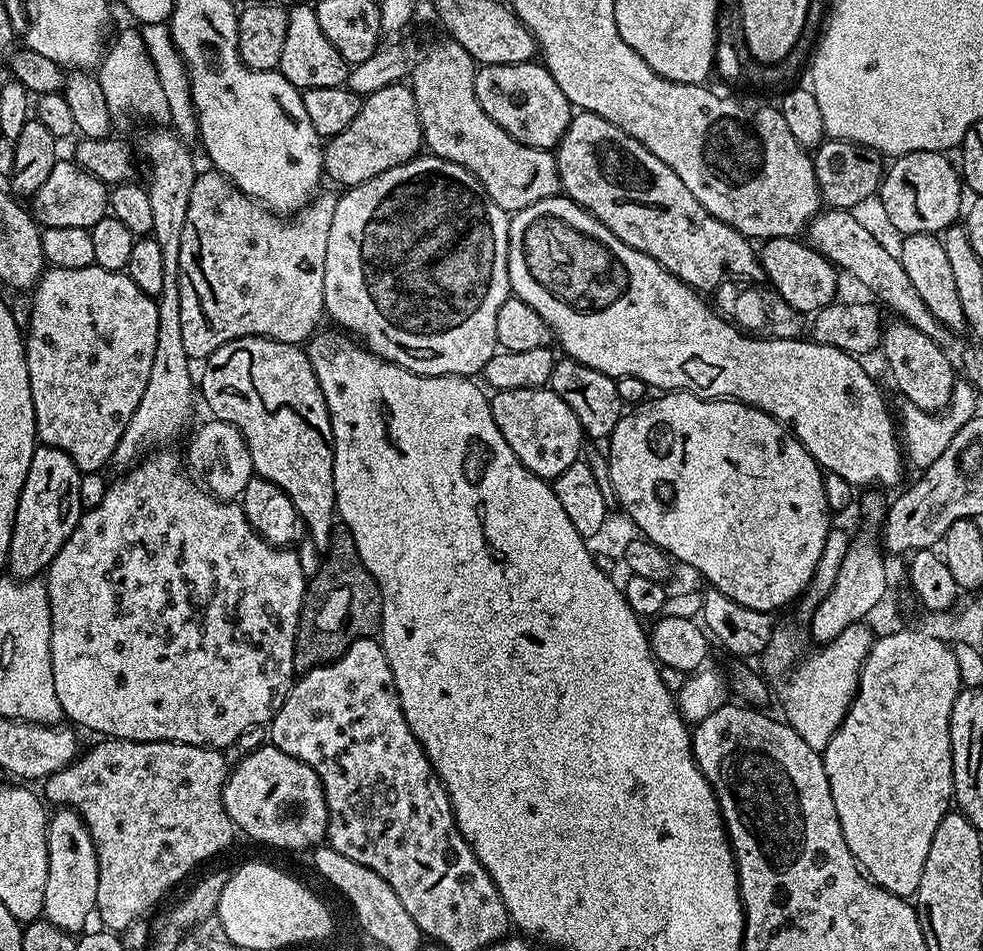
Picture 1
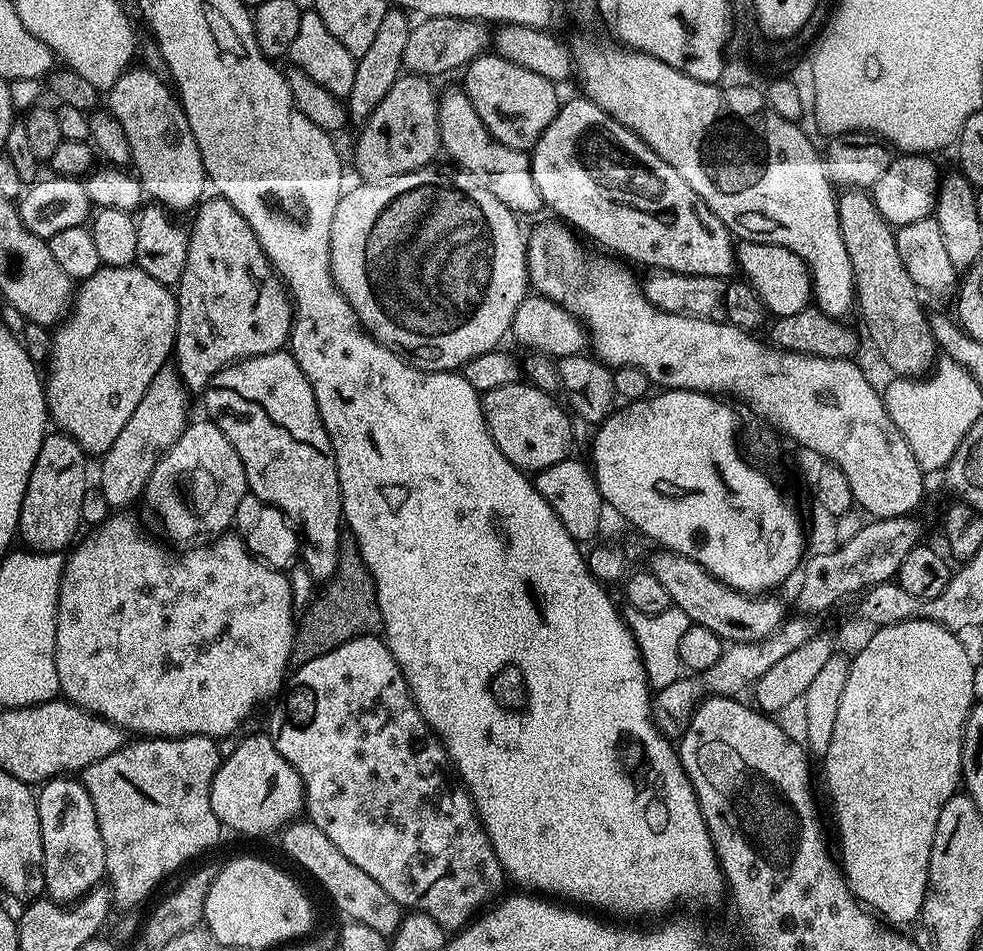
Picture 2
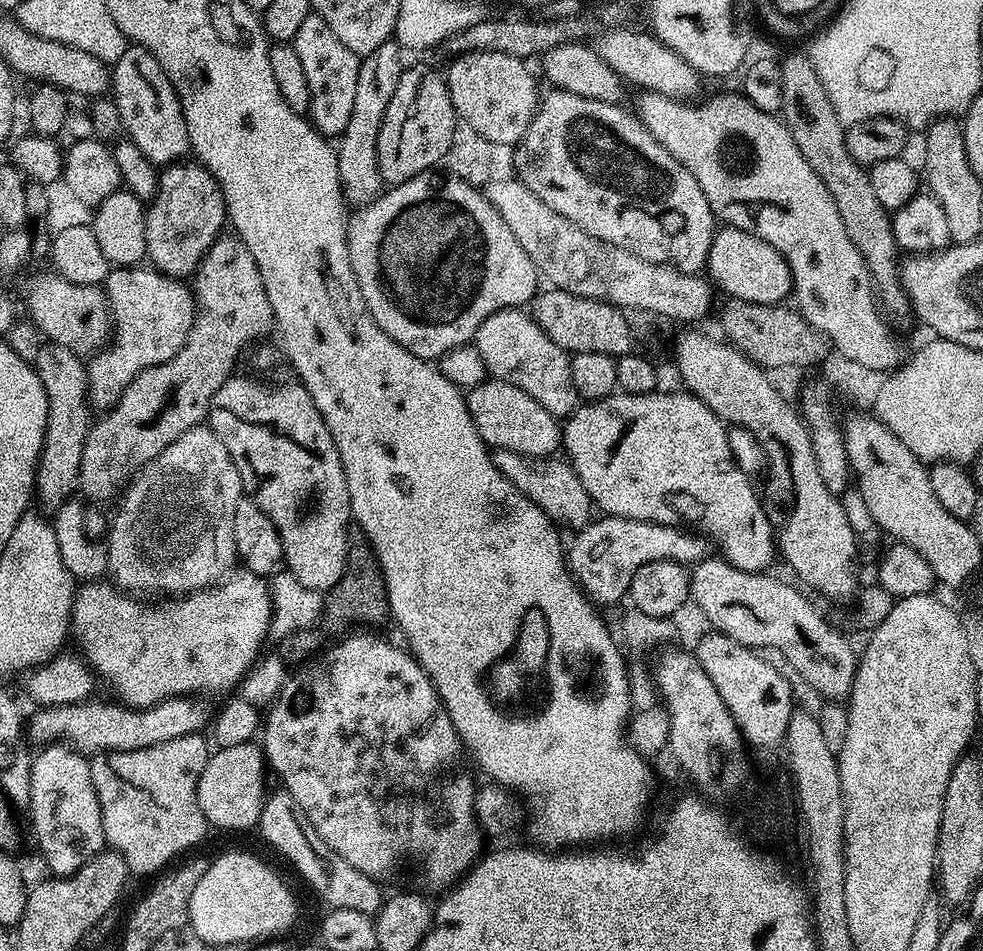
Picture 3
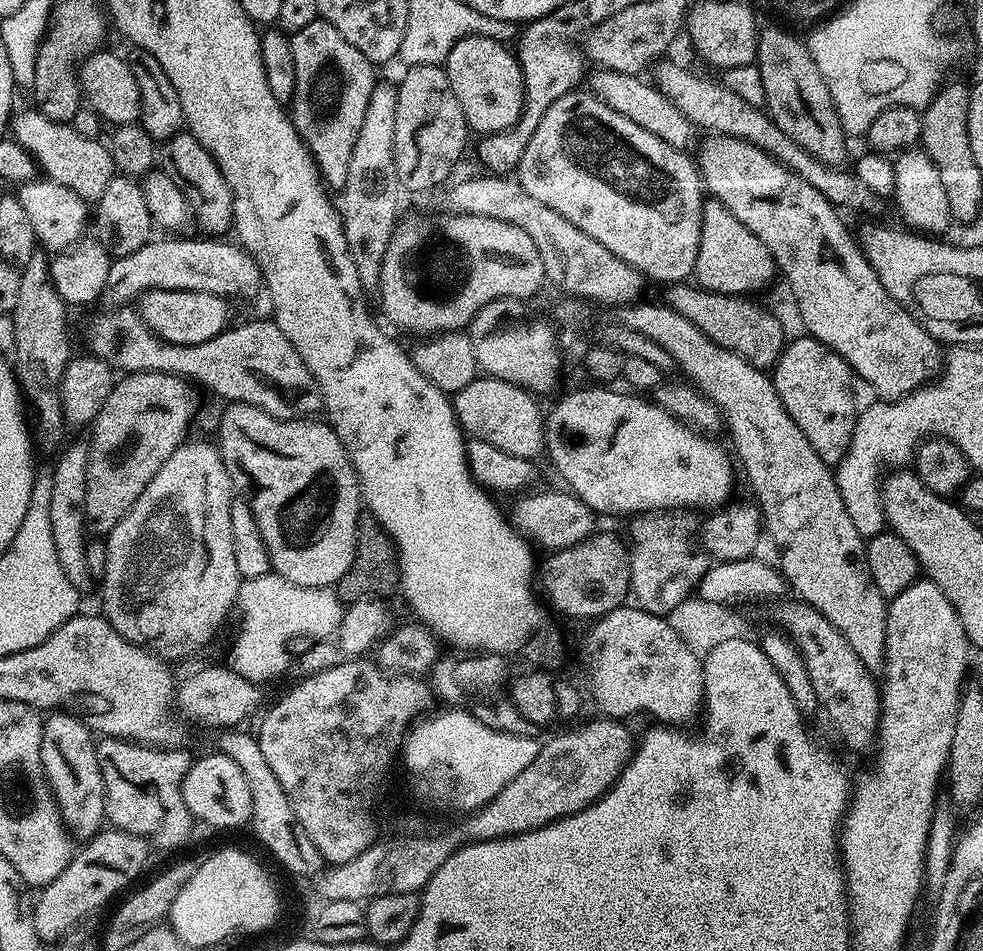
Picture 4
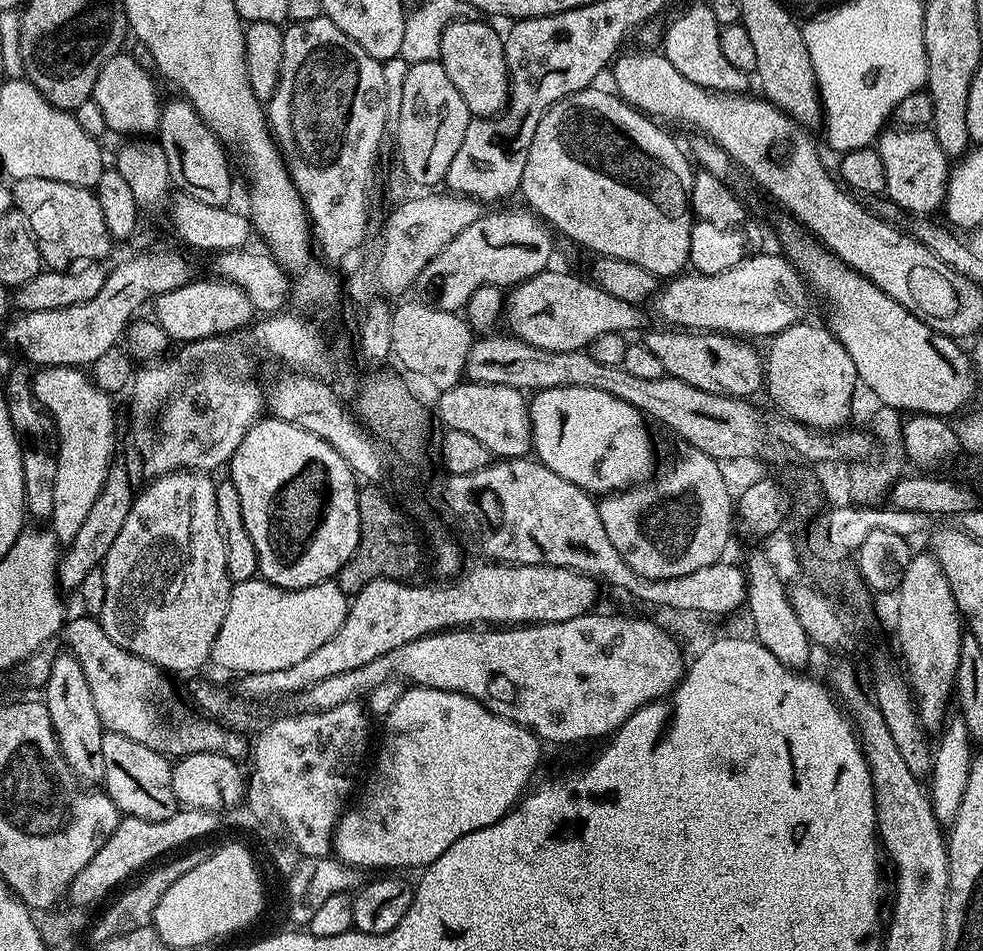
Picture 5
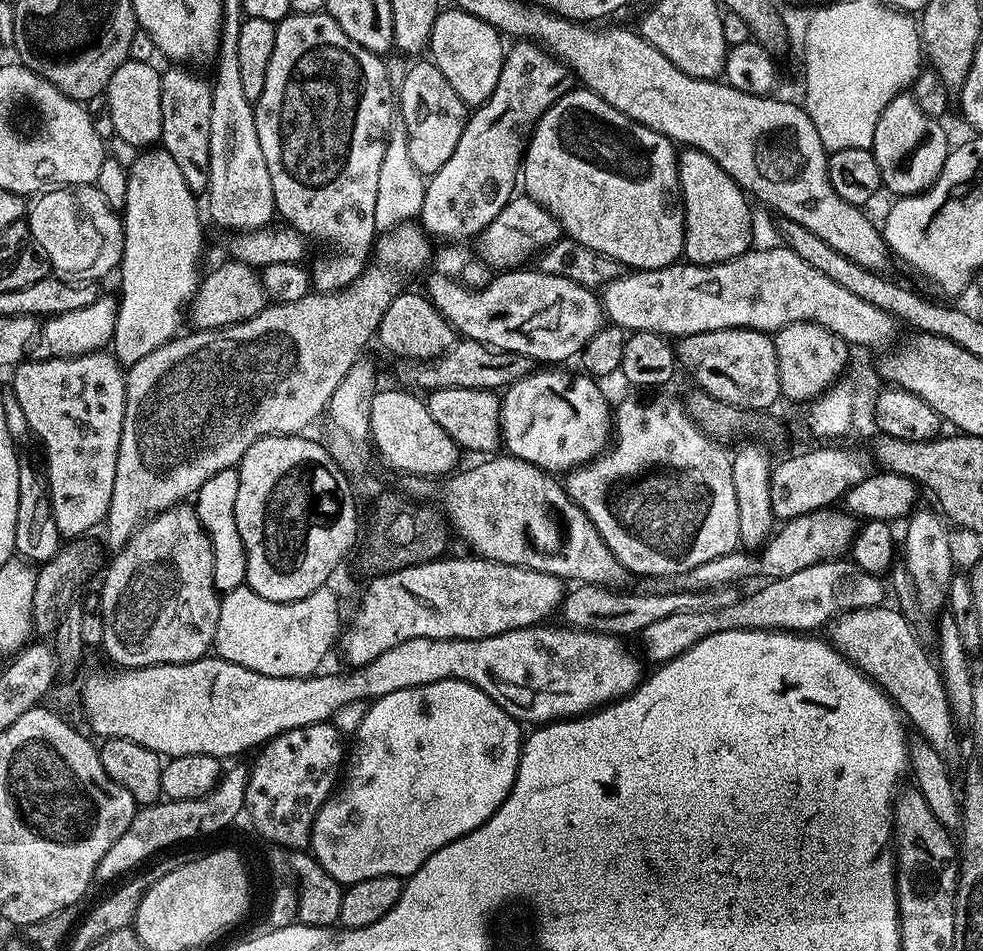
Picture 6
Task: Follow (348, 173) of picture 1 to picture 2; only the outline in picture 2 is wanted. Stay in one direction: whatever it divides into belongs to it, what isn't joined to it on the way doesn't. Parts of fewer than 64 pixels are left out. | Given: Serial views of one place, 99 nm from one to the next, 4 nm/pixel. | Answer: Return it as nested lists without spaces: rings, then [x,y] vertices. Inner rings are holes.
[[[415,74],[401,75],[390,86],[390,94],[363,121],[356,140],[356,172],[361,181],[380,184],[395,176],[427,168],[436,152],[441,151],[438,130],[438,92],[432,89],[431,79]]]

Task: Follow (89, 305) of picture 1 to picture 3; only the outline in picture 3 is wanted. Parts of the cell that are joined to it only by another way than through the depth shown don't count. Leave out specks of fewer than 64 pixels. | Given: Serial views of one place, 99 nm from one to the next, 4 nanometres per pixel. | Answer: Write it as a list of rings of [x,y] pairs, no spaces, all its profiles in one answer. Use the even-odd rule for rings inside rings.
[[[116,266],[108,273],[106,281],[106,295],[108,310],[112,313],[112,327],[114,329],[110,343],[101,348],[95,356],[87,361],[88,370],[88,399],[97,413],[103,414],[112,408],[122,398],[124,391],[142,370],[158,366],[178,350],[186,342],[190,330],[194,326],[196,317],[196,298],[191,287],[188,288],[183,279],[175,276],[164,276],[151,266]]]

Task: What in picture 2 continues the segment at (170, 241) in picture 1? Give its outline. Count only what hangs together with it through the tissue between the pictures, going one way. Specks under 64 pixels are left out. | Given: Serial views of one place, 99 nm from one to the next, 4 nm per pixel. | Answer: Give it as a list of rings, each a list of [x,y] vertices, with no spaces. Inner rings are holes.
[[[146,66],[129,67],[106,92],[107,111],[122,125],[130,145],[131,167],[143,186],[145,195],[172,212],[193,209],[208,190],[208,179],[201,150],[194,140],[189,119],[161,75]],[[167,364],[158,370],[136,411],[126,422],[125,429],[118,434],[114,446],[110,446],[110,450],[99,461],[98,487],[112,510],[127,509],[124,507],[143,495],[154,466],[187,428],[190,418],[187,414],[188,399],[187,388],[173,365]]]

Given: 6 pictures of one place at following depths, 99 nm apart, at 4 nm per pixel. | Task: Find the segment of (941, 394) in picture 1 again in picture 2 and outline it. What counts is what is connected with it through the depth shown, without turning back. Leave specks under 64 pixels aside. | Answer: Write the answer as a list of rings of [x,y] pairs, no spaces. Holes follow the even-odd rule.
[[[864,190],[841,191],[836,201],[836,209],[842,242],[846,242],[846,254],[850,254],[852,273],[856,279],[855,303],[858,305],[858,312],[860,308],[864,328],[868,331],[873,346],[880,351],[885,366],[897,377],[919,378],[925,375],[938,359],[936,339],[928,325],[929,313],[924,312],[923,306],[920,305],[921,293],[910,278],[910,274],[906,274],[906,266],[902,266],[902,257],[898,254],[898,242],[893,225],[882,218],[871,195]]]

